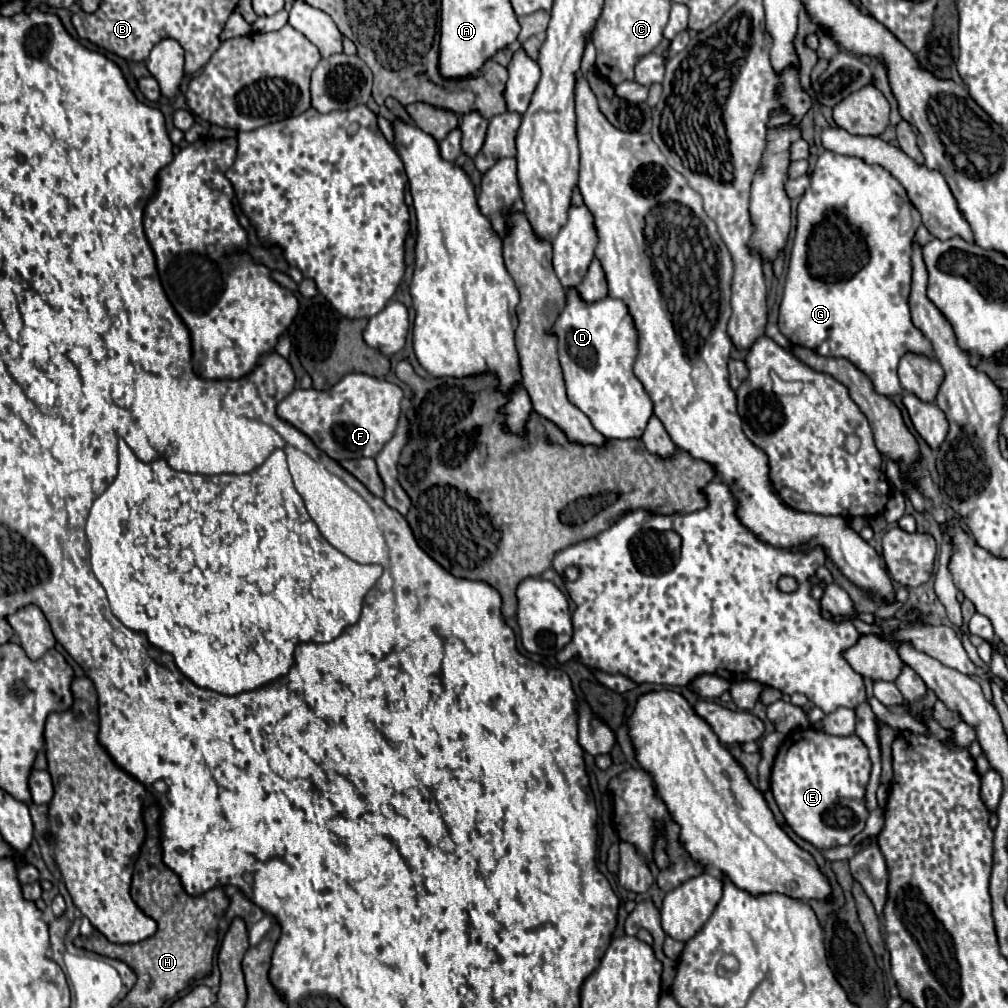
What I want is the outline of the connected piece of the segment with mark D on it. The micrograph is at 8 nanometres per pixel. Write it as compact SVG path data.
M568 288L566 306L552 324L552 328L548 330L548 334L558 338L558 356L570 402L578 406L590 418L592 426L606 438L616 438L616 440L640 438L646 428L646 420L652 416L652 400L646 394L642 382L632 372L632 364L638 354L638 334L626 304L610 296L596 302L584 302L576 288Z

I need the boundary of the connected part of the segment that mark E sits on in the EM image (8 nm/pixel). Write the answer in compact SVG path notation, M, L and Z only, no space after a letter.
M808 728L786 736L772 768L770 790L788 826L818 850L826 850L850 844L864 830L868 818L864 792L870 768L868 750L856 734L842 738Z

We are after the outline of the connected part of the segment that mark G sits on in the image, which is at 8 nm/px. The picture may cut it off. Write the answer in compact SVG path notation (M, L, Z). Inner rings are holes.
M824 152L812 172L810 188L804 192L798 204L798 228L795 230L784 296L780 302L778 328L790 342L806 346L822 356L848 358L854 366L858 366L872 378L876 392L884 396L894 396L902 392L896 368L898 360L906 352L918 352L926 356L934 354L930 340L912 324L908 308L912 278L912 242L914 232L920 226L920 218L914 218L912 212L914 208L906 198L906 190L888 170L878 164L866 164L864 160L858 160L854 156ZM854 236L862 238L860 244L864 244L864 248L868 250L868 264L858 274L854 274Z

